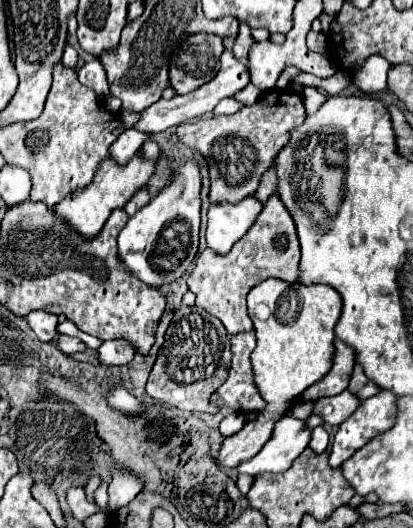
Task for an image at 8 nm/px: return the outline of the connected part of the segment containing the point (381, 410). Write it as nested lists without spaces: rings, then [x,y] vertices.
[[[380,391],[378,395],[364,399],[360,407],[340,425],[334,445],[330,451],[330,465],[342,465],[354,451],[358,451],[370,437],[390,429],[394,423],[396,395],[390,391]]]

